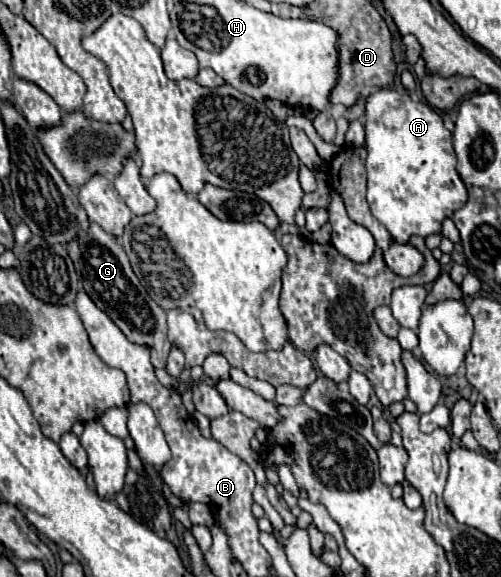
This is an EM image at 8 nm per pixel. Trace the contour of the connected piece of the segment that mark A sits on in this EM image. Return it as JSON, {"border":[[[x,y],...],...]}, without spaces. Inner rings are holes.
{"border":[[[376,90],[376,92],[370,94],[368,100],[366,100],[366,150],[368,150],[368,158],[366,158],[366,172],[368,172],[368,204],[370,204],[370,210],[372,210],[372,216],[374,216],[380,224],[384,224],[386,230],[388,230],[388,232],[392,234],[392,238],[394,238],[394,244],[388,248],[386,262],[388,262],[388,266],[390,266],[396,274],[400,274],[400,276],[414,276],[416,270],[420,270],[420,266],[424,264],[424,258],[422,258],[422,254],[420,254],[414,246],[408,244],[410,236],[422,236],[422,238],[426,238],[426,236],[430,236],[430,234],[442,232],[442,222],[444,222],[446,218],[450,218],[450,216],[454,214],[454,210],[462,208],[462,206],[466,204],[466,200],[468,200],[466,186],[464,186],[464,182],[460,180],[460,176],[456,174],[456,154],[454,154],[454,148],[452,148],[452,134],[444,128],[442,118],[440,118],[428,104],[414,102],[414,100],[408,96],[408,92],[400,94],[400,92],[396,92],[396,90]],[[386,112],[392,112],[390,118],[382,118]]]}

